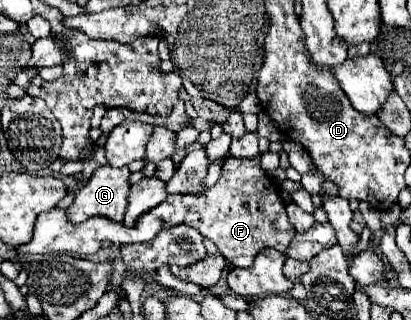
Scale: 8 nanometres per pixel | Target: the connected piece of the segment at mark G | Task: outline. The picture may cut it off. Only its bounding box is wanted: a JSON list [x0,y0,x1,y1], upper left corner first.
[66,166,128,224]

